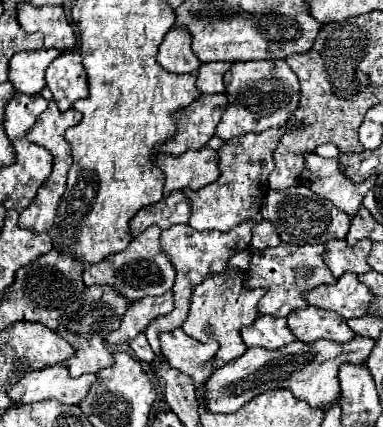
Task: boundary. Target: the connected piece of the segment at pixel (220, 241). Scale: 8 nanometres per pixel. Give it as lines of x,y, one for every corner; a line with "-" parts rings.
262,214
254,216
254,220
246,220
244,224
240,224
238,228
232,228
230,232
218,232
218,230
206,230
206,232
198,232
194,230
192,226
188,224
176,224
174,228
168,228
168,230
162,230
162,236
160,236
160,242
162,242
162,248
164,252
168,254
170,262
174,264
176,268
176,284
174,284
174,310
166,316
158,316
154,322
150,322
150,326
146,328
146,338
152,346
152,350
158,354
160,352
160,340
158,340
158,334
160,332
170,332
174,328
178,328
186,316
188,316
188,306
190,306
190,296
192,296
192,290
194,286
202,284
202,280
208,276
208,274
217,274
224,272
227,268
228,260
246,250
250,246
250,240
252,240
252,228
262,222

